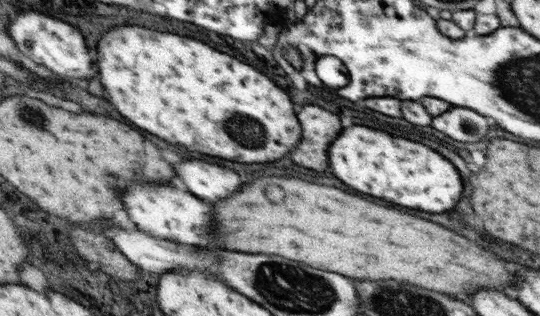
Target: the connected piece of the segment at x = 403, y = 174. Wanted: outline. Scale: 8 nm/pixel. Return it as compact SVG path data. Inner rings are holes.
M360 125L342 129L342 137L330 149L330 169L336 179L354 191L426 213L452 209L462 193L458 171L444 157L420 143Z

